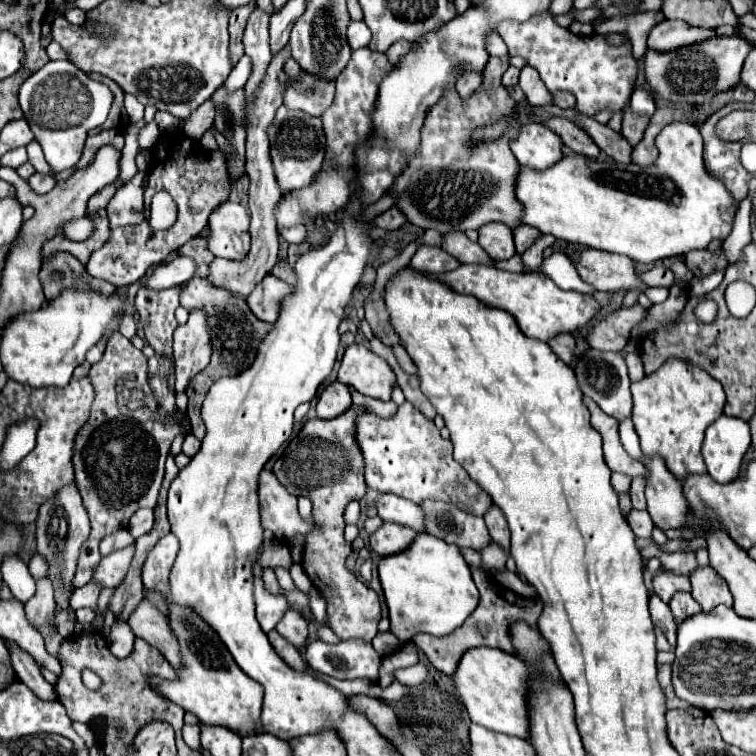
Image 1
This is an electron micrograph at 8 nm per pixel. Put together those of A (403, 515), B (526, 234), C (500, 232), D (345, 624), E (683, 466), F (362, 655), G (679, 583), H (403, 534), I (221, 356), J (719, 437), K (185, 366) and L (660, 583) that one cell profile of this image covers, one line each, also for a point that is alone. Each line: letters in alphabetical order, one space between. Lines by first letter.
A
B
C
D
E
F
G L
H
I
J
K

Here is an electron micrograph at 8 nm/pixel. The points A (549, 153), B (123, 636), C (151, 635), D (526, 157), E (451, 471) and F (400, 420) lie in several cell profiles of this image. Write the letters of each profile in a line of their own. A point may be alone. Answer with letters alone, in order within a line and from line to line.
A D
B
C
E F

